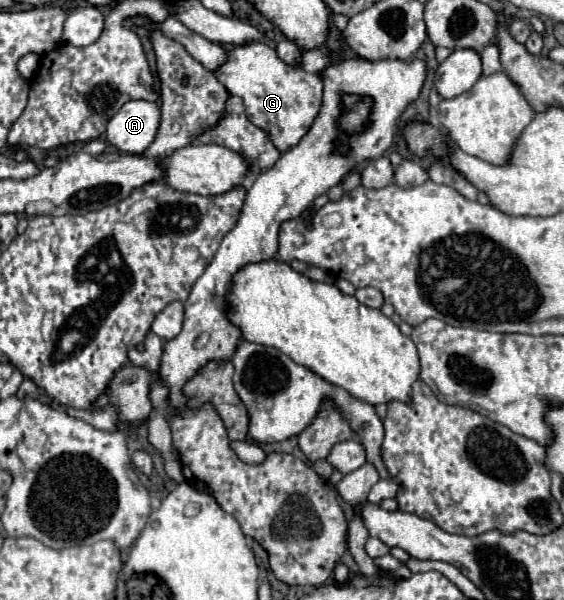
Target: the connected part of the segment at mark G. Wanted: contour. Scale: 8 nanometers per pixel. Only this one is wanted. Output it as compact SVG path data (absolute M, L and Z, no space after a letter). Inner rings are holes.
M251 41L235 47L227 53L225 63L215 69L215 77L229 89L229 93L243 99L249 119L269 133L271 141L281 153L299 143L319 113L323 89L321 77L307 73L301 67L285 65L271 45Z

